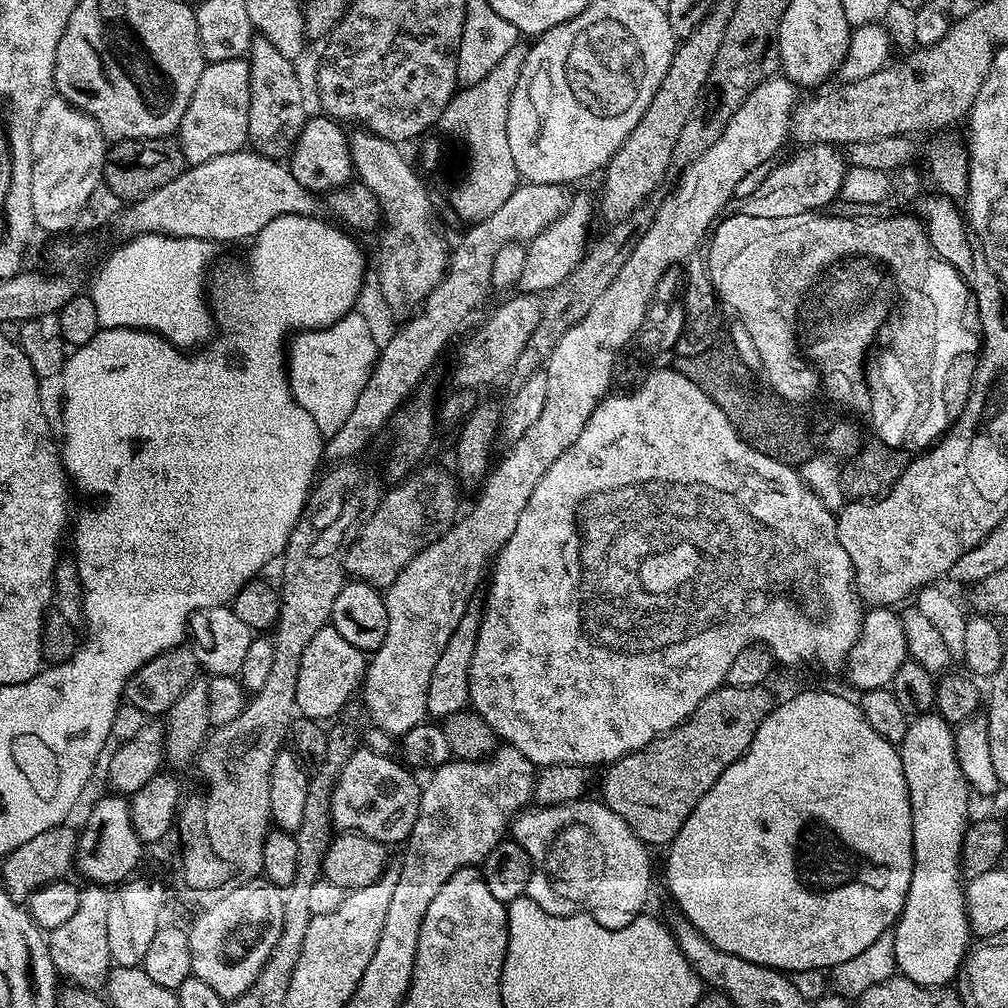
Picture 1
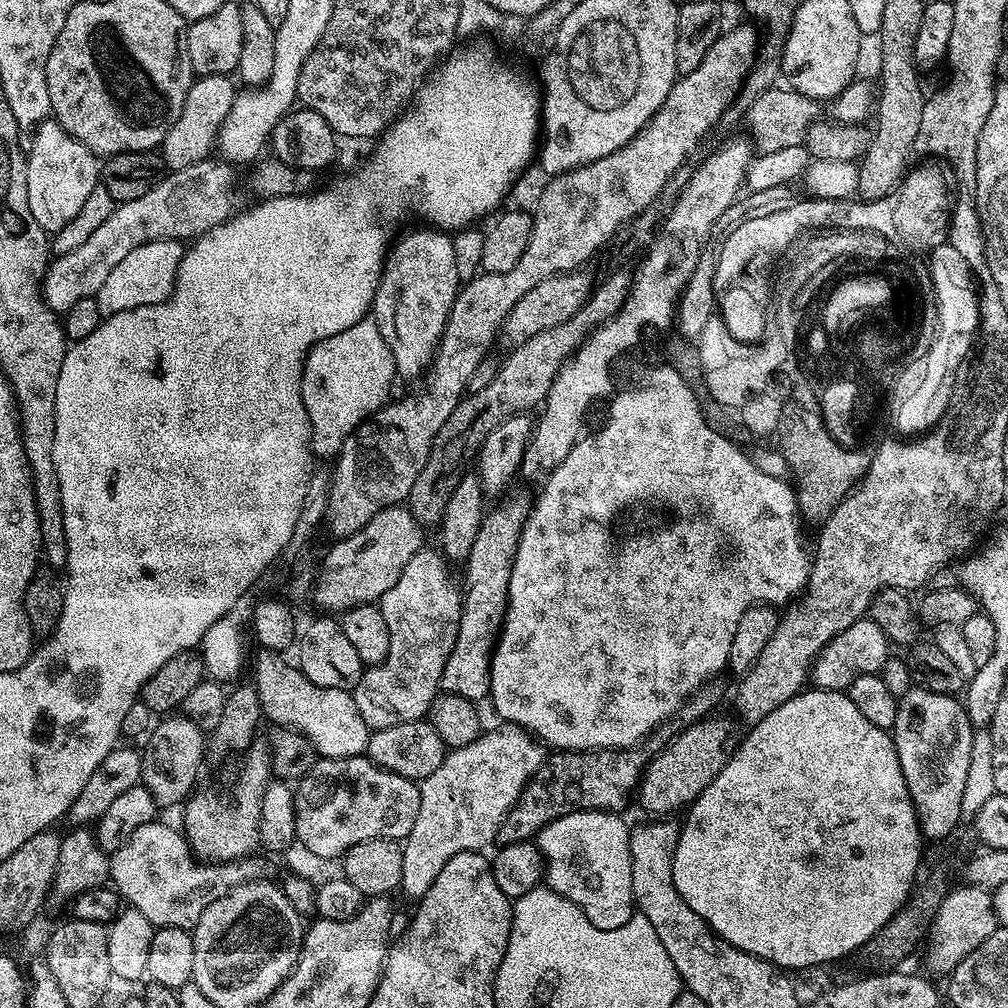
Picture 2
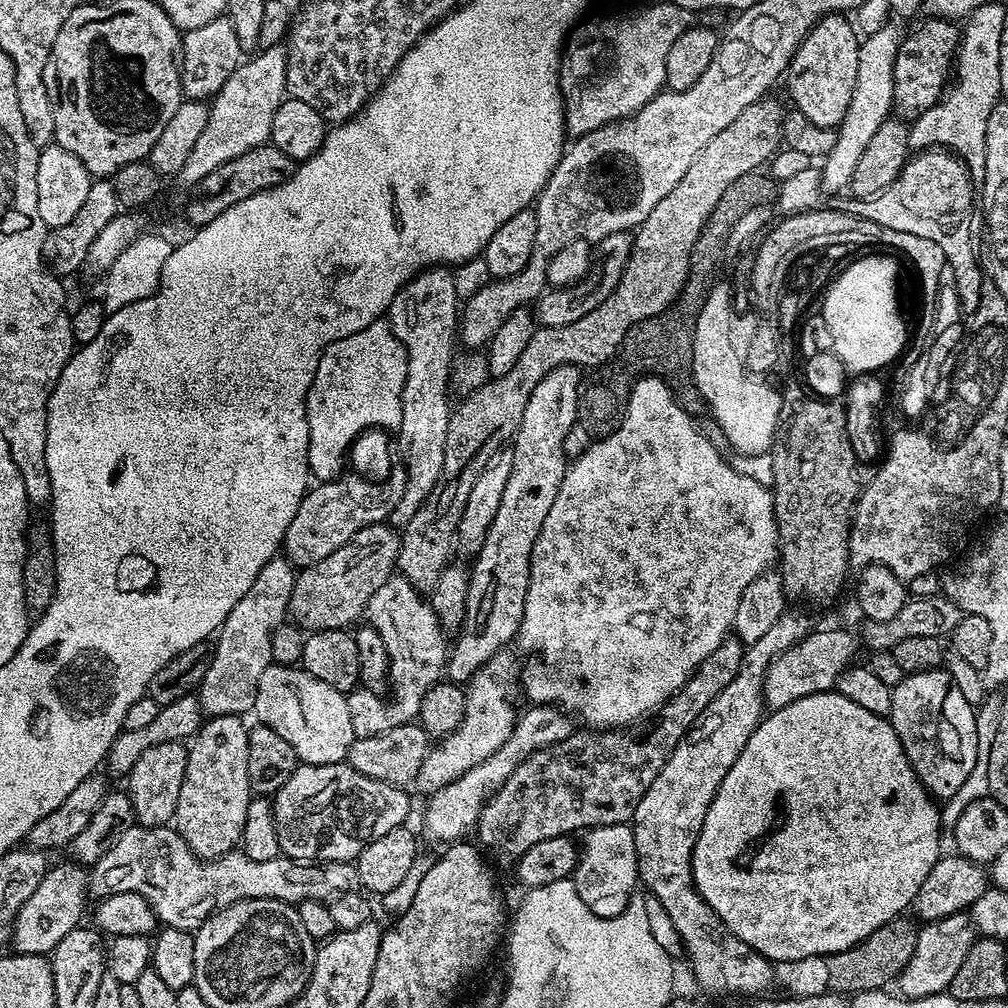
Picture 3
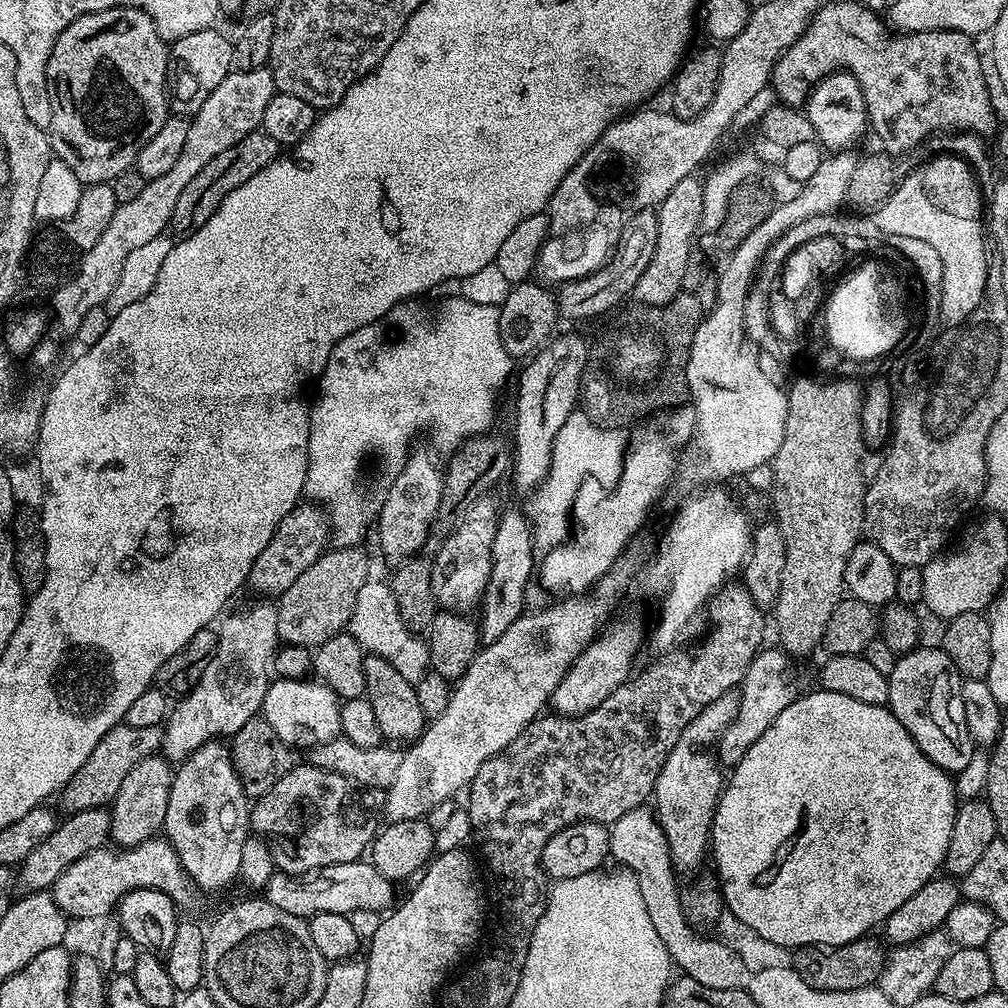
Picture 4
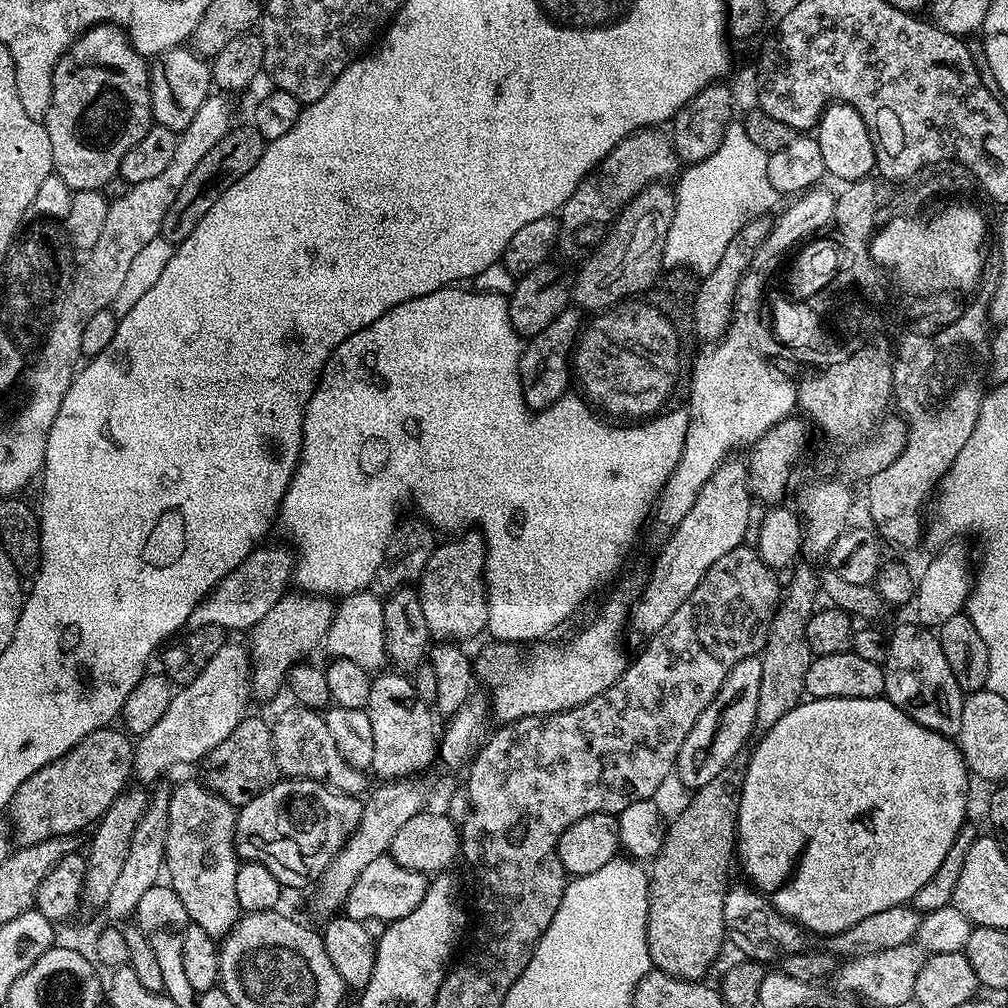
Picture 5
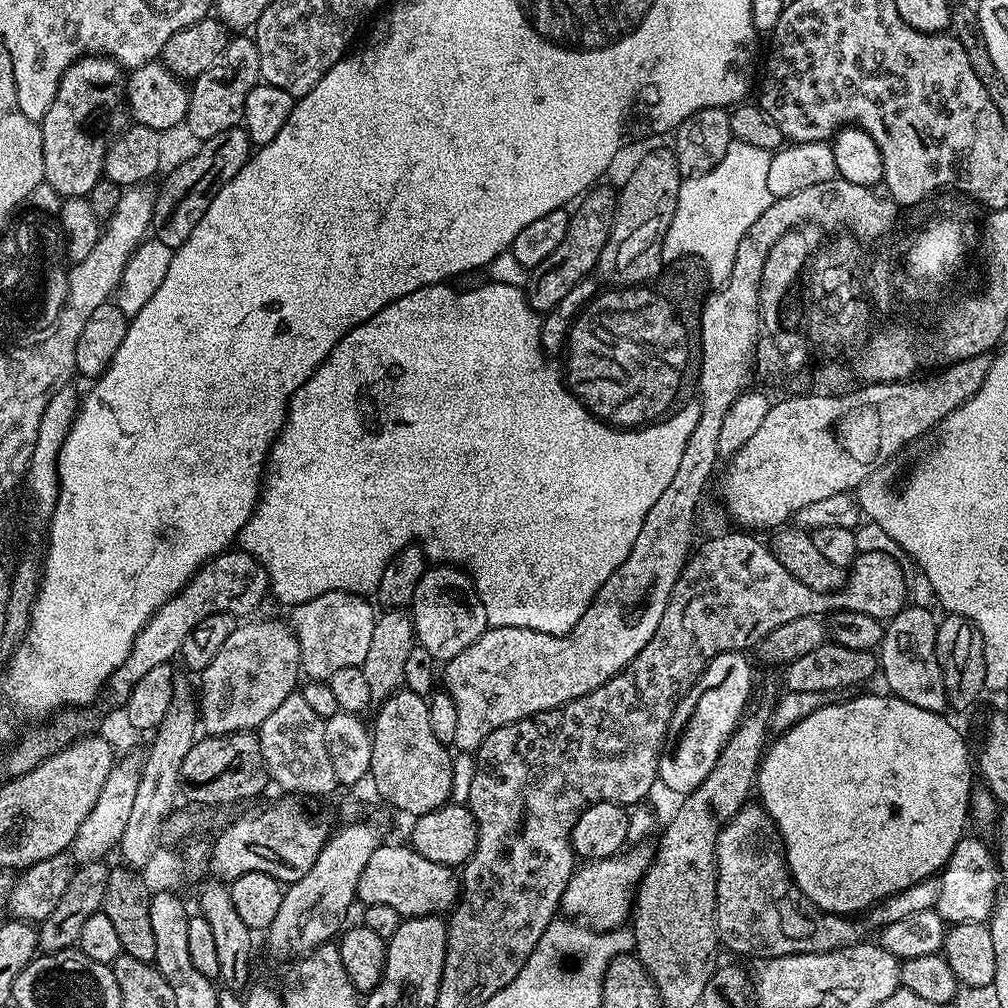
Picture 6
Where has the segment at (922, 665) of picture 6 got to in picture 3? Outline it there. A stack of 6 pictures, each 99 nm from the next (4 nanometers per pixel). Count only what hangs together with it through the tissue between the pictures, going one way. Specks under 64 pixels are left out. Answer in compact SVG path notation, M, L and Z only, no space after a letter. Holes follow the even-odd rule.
M943 667L907 673L892 689L892 729L902 742L914 774L937 801L945 802L957 794L974 768L978 758L976 713Z

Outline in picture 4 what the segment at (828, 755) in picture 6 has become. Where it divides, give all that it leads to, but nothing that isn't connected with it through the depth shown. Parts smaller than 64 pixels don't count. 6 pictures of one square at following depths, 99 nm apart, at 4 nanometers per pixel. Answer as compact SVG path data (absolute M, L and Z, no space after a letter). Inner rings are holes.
M823 690L815 691L810 693L809 696L802 697L801 700L800 697L793 699L792 704L786 706L786 710L782 710L782 714L778 714L778 718L774 718L774 722L766 730L766 734L762 734L762 738L758 738L758 742L754 742L754 746L750 746L750 750L746 750L744 757L731 769L732 777L729 780L727 777L720 793L720 800L716 804L716 813L712 819L712 834L710 837L710 860L712 858L713 862L716 863L717 878L715 877L715 879L718 881L725 909L732 911L746 926L754 930L755 934L760 935L768 942L776 943L778 946L791 950L816 945L824 949L841 947L846 943L854 942L856 939L867 937L872 932L871 928L879 929L884 921L890 918L890 914L894 914L894 910L898 910L898 906L902 906L912 895L918 894L918 890L922 890L922 886L926 886L926 882L933 880L937 873L945 867L947 846L950 844L950 834L953 833L958 807L958 795L953 777L938 766L934 766L922 754L922 750L914 742L914 738L910 738L906 726L902 726L902 722L898 722L898 718L894 718L891 708L882 704L858 702L858 698L846 698L846 694L834 694Z

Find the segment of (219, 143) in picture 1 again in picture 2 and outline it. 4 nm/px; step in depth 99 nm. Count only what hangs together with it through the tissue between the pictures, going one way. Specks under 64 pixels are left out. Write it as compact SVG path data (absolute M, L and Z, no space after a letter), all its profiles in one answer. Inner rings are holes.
M231 75L193 79L186 94L186 102L182 102L182 114L178 114L178 122L170 126L162 145L165 169L173 172L184 170L213 155L216 139L222 130L222 122L226 122L226 114L230 114L230 106L234 106L234 98L238 91L237 81L232 79Z

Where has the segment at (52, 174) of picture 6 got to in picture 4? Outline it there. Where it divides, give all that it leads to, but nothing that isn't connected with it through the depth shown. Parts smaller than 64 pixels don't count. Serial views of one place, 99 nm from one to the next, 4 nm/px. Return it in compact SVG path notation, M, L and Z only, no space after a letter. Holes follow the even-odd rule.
M103 8L70 22L70 26L58 34L46 66L52 107L47 131L55 159L66 162L81 185L106 184L129 171L135 165L138 150L168 121L168 49L150 14L141 8Z

